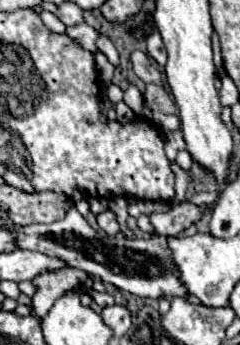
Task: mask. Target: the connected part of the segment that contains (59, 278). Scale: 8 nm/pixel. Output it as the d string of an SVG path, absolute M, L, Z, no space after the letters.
M63 268L63 272L47 272L47 276L37 276L32 280L37 287L33 296L33 312L43 318L51 310L53 302L87 280L87 274L77 268Z

